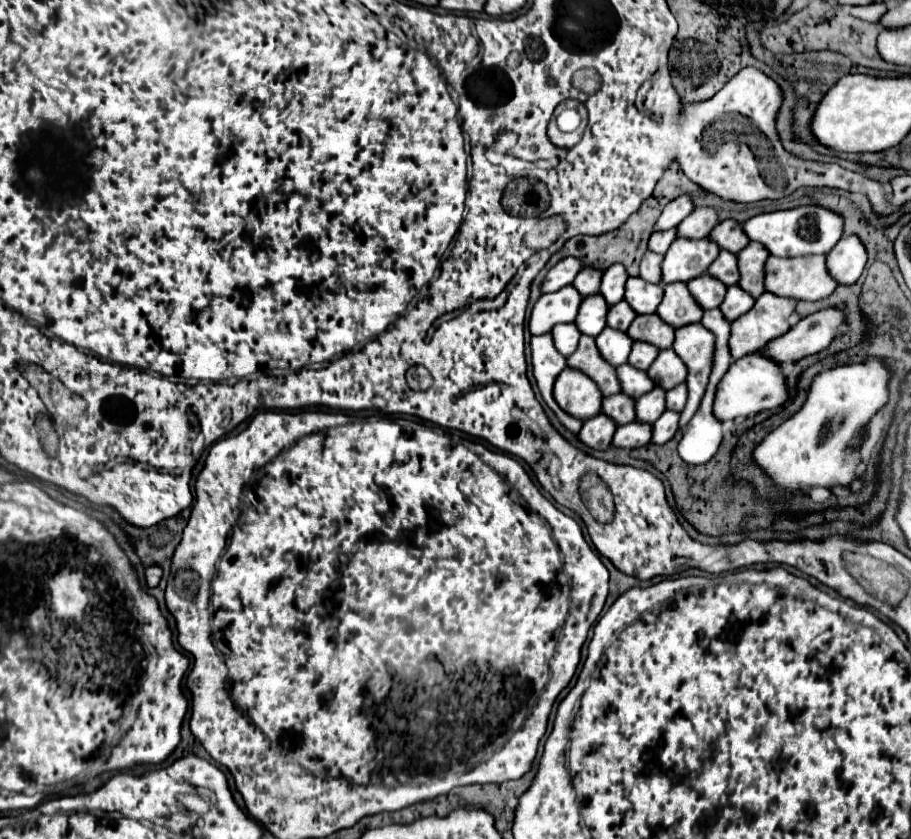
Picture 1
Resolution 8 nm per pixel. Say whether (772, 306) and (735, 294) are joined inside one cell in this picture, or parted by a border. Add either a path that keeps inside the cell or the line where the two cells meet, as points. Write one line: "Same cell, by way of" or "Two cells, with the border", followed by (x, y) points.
Two cells, with the border (731, 322), (738, 319), (738, 317), (744, 316), (744, 313), (748, 313), (748, 311), (752, 309), (752, 307), (754, 306), (756, 299)

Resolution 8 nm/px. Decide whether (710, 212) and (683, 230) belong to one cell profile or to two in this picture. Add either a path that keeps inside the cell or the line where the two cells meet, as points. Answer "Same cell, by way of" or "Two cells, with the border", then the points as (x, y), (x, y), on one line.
Same cell, by way of (696, 221)

